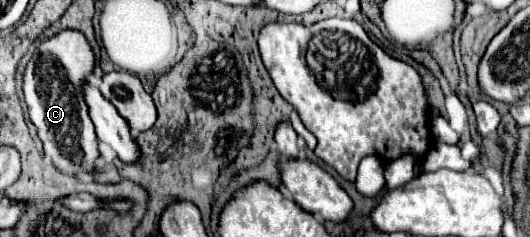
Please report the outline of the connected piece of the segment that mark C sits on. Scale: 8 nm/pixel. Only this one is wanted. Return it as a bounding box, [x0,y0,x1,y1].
[22,29,100,175]

